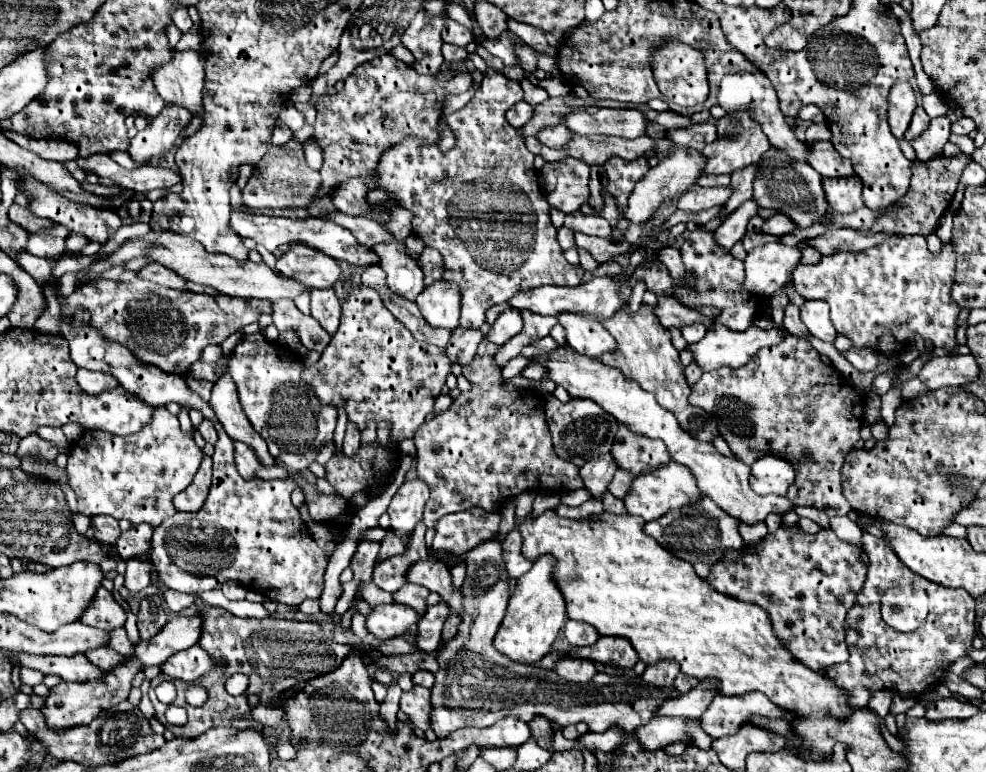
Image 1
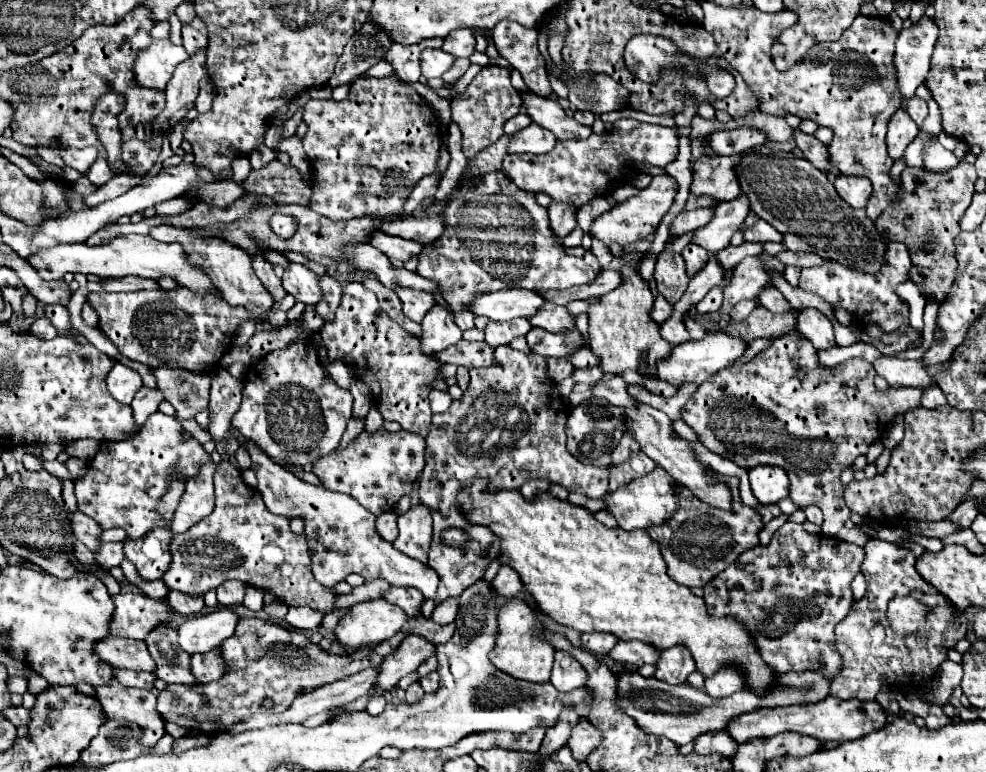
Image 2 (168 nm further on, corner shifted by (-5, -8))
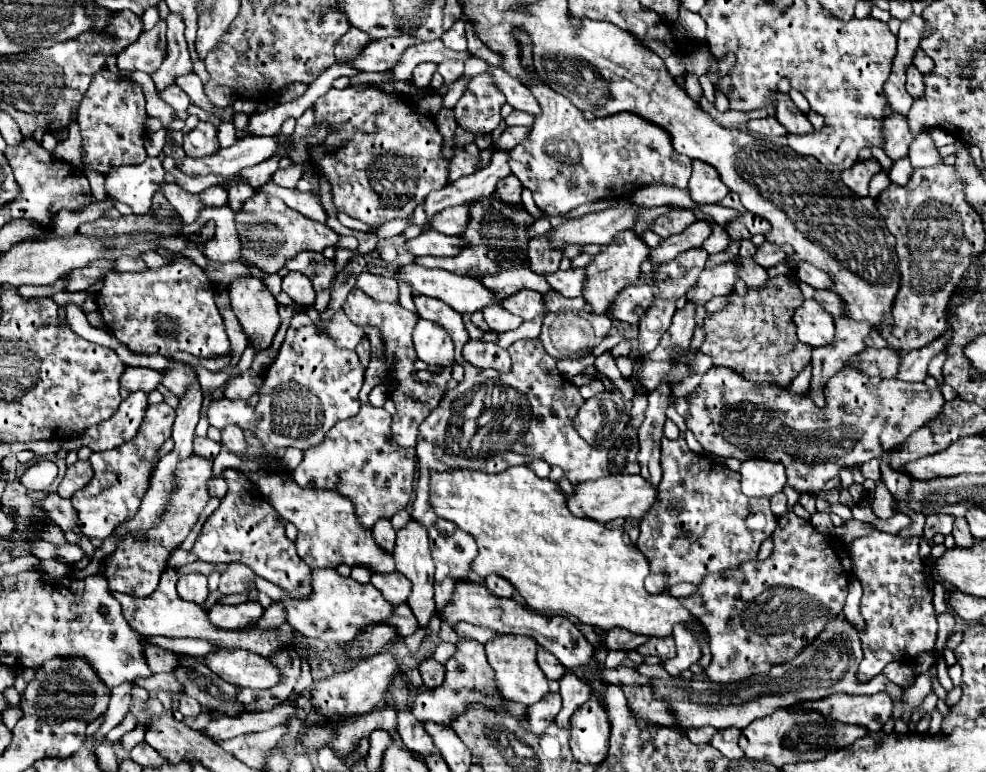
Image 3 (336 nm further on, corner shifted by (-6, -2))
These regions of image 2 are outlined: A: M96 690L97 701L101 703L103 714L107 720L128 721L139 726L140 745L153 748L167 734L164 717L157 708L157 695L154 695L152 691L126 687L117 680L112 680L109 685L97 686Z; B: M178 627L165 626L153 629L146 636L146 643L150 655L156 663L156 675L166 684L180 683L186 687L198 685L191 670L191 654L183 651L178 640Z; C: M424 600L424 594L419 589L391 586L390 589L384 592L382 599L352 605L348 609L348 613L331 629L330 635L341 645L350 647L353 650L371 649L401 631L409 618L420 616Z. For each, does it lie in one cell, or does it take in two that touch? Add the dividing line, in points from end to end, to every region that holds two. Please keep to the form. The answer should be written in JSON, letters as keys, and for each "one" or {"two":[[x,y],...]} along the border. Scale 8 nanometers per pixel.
{"A":"one","B":"one","C":{"two":[[382,598],[385,598],[391,604],[396,604],[409,617]]}}

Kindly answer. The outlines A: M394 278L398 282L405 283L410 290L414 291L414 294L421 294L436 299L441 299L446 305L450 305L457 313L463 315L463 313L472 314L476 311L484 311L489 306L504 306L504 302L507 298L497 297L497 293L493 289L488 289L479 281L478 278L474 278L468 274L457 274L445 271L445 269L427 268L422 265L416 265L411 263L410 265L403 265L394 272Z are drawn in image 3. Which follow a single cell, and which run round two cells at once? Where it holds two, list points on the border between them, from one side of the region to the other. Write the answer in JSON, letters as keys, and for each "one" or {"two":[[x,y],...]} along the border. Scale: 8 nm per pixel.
{"A":"one"}

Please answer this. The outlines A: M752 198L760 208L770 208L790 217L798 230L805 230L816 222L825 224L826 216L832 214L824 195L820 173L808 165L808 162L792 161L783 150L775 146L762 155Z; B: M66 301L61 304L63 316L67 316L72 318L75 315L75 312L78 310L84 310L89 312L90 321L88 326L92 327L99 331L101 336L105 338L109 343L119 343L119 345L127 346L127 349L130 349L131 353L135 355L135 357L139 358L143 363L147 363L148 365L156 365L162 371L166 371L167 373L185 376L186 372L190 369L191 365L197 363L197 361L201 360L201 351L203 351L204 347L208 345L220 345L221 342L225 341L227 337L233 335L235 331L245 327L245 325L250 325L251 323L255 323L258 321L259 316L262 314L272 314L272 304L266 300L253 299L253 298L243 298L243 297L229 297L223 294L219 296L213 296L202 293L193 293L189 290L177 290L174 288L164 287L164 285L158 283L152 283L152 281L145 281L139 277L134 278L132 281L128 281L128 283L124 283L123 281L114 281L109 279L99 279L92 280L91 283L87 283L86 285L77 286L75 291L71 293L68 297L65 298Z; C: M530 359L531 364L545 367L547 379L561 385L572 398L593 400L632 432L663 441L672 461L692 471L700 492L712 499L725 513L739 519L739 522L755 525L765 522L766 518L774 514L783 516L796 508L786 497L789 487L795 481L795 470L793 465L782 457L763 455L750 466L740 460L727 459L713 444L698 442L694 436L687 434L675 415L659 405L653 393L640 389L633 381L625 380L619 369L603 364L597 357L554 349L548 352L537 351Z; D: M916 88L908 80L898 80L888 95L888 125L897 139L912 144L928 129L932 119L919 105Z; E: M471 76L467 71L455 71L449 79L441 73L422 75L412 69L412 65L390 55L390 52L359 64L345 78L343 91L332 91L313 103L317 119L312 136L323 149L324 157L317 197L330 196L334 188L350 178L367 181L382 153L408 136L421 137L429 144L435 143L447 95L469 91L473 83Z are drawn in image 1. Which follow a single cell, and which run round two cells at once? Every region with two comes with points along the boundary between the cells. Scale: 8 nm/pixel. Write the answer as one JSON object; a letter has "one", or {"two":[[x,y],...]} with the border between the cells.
{"A":"one","B":"one","C":{"two":[[750,466],[748,483],[755,492],[761,495],[774,493],[785,496]]},"D":{"two":[[919,105],[913,112],[908,127],[903,134],[904,138]]},"E":"one"}

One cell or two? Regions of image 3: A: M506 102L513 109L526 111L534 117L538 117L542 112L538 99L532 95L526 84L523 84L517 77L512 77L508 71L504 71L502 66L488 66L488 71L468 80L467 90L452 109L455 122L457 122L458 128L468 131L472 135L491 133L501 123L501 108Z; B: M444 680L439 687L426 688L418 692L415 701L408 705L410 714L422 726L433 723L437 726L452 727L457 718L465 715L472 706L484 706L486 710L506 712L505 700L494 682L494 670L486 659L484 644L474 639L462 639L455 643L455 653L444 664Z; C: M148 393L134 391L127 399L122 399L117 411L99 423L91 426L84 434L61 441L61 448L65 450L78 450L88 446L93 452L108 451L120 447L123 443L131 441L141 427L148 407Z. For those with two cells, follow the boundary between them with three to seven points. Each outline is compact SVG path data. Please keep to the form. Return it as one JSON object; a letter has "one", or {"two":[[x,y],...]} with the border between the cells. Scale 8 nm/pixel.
{"A":{"two":[[488,71],[497,86],[506,101]]},"B":"one","C":"one"}

